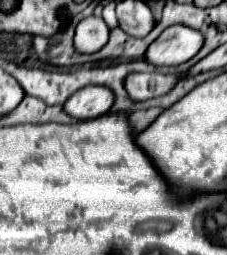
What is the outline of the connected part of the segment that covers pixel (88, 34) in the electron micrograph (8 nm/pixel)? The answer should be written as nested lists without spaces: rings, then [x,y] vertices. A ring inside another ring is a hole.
[[[85,17],[79,21],[77,29],[75,29],[75,49],[79,53],[97,53],[99,49],[103,49],[109,41],[109,27],[105,25],[105,21],[101,17]]]

